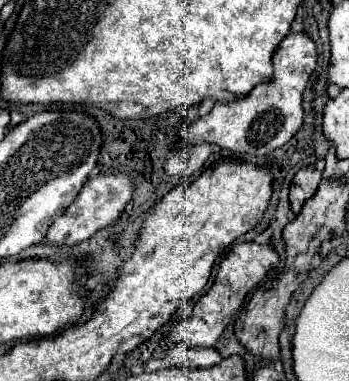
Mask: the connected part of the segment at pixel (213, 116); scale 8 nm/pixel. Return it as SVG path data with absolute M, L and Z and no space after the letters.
M301 32L285 36L273 54L273 78L257 84L245 98L237 102L217 102L213 110L195 120L181 136L177 150L197 144L215 144L223 150L265 156L287 144L303 124L303 90L317 66L315 44Z

